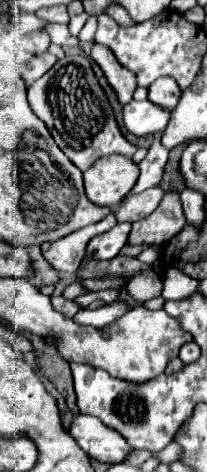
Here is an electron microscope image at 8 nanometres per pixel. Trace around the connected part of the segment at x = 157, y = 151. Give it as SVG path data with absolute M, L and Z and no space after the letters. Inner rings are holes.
M155 140L151 146L149 146L149 152L147 156L139 162L139 170L141 170L141 176L137 180L137 184L133 186L131 194L139 194L147 188L153 188L161 182L161 176L163 176L163 166L167 162L167 154L169 150L159 142Z

